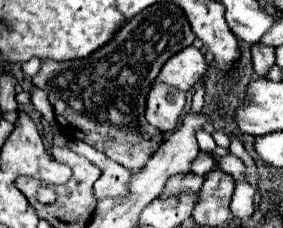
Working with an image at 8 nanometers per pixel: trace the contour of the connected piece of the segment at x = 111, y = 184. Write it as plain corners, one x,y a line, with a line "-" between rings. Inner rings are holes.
69,140
67,148
71,148
77,154
83,154
87,160
91,160
97,168
101,168
101,178
95,182
95,196
97,200
103,198
115,198
115,196
123,196
127,194
127,184
129,184
129,176
131,172
123,166
117,166
115,160
107,158
105,154
101,154
99,150
95,150
89,144
83,144
79,140

